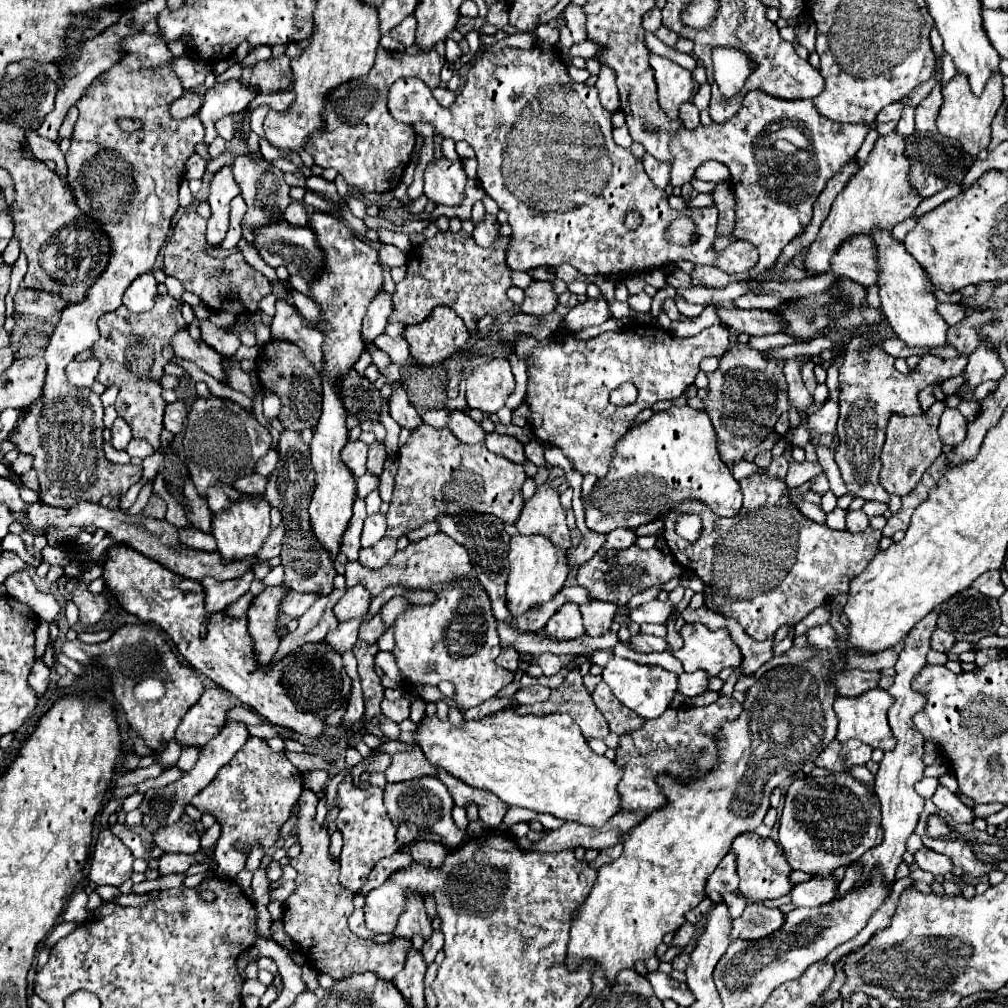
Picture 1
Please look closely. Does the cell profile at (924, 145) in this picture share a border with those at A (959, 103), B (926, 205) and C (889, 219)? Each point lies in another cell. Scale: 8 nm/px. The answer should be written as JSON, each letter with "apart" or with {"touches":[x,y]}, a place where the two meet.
{"A":{"touches":[958,142]},"B":{"touches":[940,191]},"C":{"touches":[909,170]}}

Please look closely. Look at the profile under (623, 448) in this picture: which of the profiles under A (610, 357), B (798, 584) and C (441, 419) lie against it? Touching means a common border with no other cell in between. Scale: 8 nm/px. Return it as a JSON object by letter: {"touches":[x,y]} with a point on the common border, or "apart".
{"A":{"touches":[614,453]},"B":{"touches":[709,506]},"C":"apart"}

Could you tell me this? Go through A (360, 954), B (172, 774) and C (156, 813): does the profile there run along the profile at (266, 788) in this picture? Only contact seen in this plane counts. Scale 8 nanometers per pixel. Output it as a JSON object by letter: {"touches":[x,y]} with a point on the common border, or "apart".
{"A":{"touches":[300,794]},"B":"apart","C":{"touches":[218,771]}}

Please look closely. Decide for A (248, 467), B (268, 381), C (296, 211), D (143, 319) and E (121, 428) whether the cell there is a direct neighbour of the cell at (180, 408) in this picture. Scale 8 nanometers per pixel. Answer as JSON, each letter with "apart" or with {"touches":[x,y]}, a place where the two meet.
{"A":{"touches":[187,414]},"B":"apart","C":"apart","D":{"touches":[163,416]},"E":"apart"}

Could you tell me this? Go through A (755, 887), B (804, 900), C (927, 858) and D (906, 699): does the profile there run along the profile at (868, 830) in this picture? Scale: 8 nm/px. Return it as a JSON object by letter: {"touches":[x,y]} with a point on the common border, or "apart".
{"A":{"touches":[784,856]},"B":{"touches":[822,878]},"C":"apart","D":{"touches":[879,825]}}

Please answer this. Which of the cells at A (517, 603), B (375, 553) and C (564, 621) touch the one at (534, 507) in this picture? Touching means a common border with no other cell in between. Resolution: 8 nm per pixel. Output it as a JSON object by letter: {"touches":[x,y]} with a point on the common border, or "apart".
{"A":{"touches":[546,538]},"B":{"touches":[519,513]},"C":"apart"}

